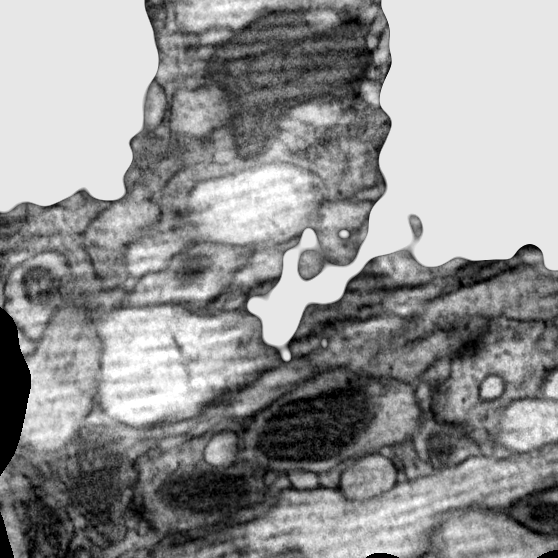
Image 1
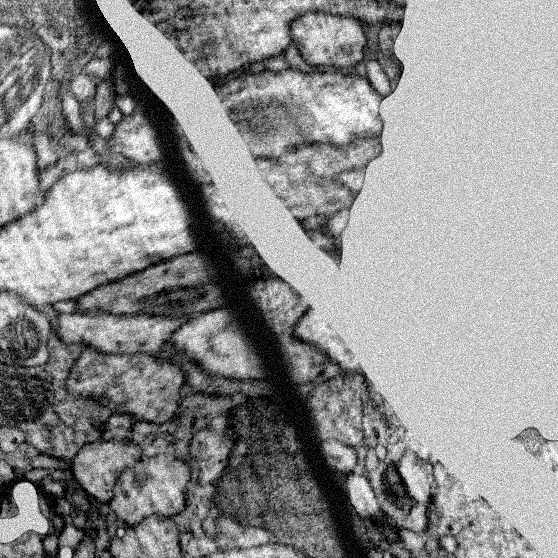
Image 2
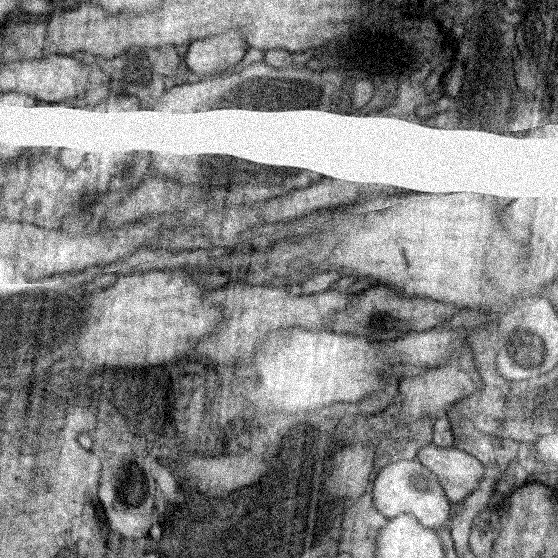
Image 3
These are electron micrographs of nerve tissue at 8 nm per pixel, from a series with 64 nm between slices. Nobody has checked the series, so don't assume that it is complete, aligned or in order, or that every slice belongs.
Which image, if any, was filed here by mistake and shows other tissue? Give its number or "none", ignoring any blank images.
none

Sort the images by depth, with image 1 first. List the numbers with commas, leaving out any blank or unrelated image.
1, 3, 2

